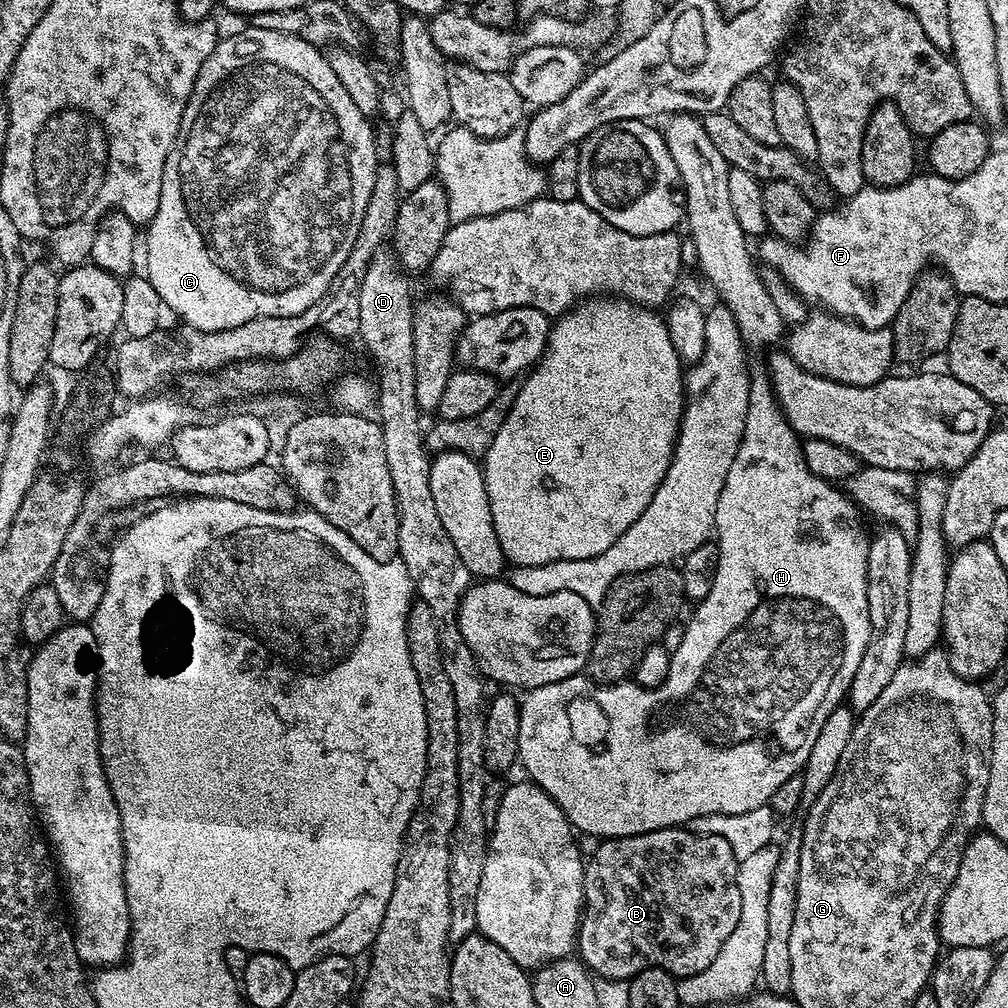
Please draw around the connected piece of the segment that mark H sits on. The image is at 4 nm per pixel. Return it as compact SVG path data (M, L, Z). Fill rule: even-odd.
M763 363L748 365L748 381L750 382L750 398L746 406L746 422L742 430L742 442L738 446L738 454L734 454L734 462L730 462L730 474L726 474L726 482L722 486L722 494L718 498L716 507L716 526L715 535L718 538L720 557L717 559L716 573L713 576L713 585L706 598L695 605L696 613L692 616L692 621L684 628L684 633L680 636L676 648L671 649L672 661L670 670L666 678L657 688L641 688L635 682L621 682L618 684L598 684L595 680L588 679L587 675L581 674L562 678L562 682L550 682L546 686L538 686L527 693L528 697L523 697L520 706L520 725L518 726L518 757L519 767L524 767L528 771L527 779L541 788L549 798L555 802L558 807L564 811L568 817L568 823L572 825L577 833L585 836L594 836L597 838L615 838L618 836L637 836L643 832L653 832L659 828L677 827L673 822L672 816L685 816L687 820L692 820L696 816L696 808L688 808L688 800L696 800L696 792L704 792L704 808L745 808L745 810L754 810L755 808L765 807L769 798L774 794L785 779L790 774L799 773L804 767L804 763L813 749L814 742L817 741L818 732L826 723L826 718L830 717L832 711L842 704L842 701L848 695L848 687L854 682L854 674L858 670L858 662L862 662L862 654L866 654L866 646L870 638L870 618L868 617L868 603L866 602L866 582L868 581L868 542L869 533L864 533L864 524L860 521L862 517L861 509L855 500L843 491L839 492L837 485L831 480L824 480L816 476L807 468L804 456L801 452L802 440L796 432L788 425L788 419L780 411L779 404L776 403L775 396L772 395L772 385L767 378L766 368Z

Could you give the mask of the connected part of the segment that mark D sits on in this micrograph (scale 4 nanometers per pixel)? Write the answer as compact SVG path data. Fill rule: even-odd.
M380 249L371 259L366 275L359 287L357 300L356 322L358 332L368 348L372 362L376 368L378 382L376 381L376 407L380 410L378 423L382 430L382 446L386 450L386 466L390 466L390 482L394 482L394 494L398 506L398 546L400 551L398 559L406 566L412 579L415 595L430 606L430 610L438 618L451 617L464 591L473 583L474 577L463 565L454 543L447 537L446 530L442 528L441 519L434 508L433 495L430 494L430 456L426 451L426 440L416 427L420 424L421 409L415 394L415 368L413 362L413 303L408 296L407 277L399 270L395 257L387 250Z

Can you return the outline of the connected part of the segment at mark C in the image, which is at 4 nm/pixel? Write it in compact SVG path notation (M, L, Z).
M245 26L241 32L236 32L233 36L225 35L214 46L214 54L210 54L210 58L206 58L206 62L202 62L202 70L198 70L194 90L190 94L190 98L186 102L186 110L182 114L178 138L166 158L166 170L162 172L162 194L158 202L158 210L154 214L151 224L146 228L146 232L148 232L147 280L161 296L163 307L169 313L172 311L174 315L181 316L179 319L183 323L189 324L191 328L207 332L230 330L236 324L250 322L259 316L297 316L302 314L302 310L314 306L314 302L318 302L328 293L328 287L334 274L338 274L342 262L346 262L346 254L350 254L350 246L354 246L354 238L358 238L358 226L362 226L362 214L366 214L366 202L370 202L370 194L374 190L374 174L377 163L375 133L369 117L364 116L362 110L358 110L358 106L354 106L354 98L350 98L350 94L346 94L346 86L342 86L342 82L338 82L338 74L334 74L334 70L328 64L327 55L317 45L307 44L302 38L290 34L278 34L278 30L262 30L251 26Z

